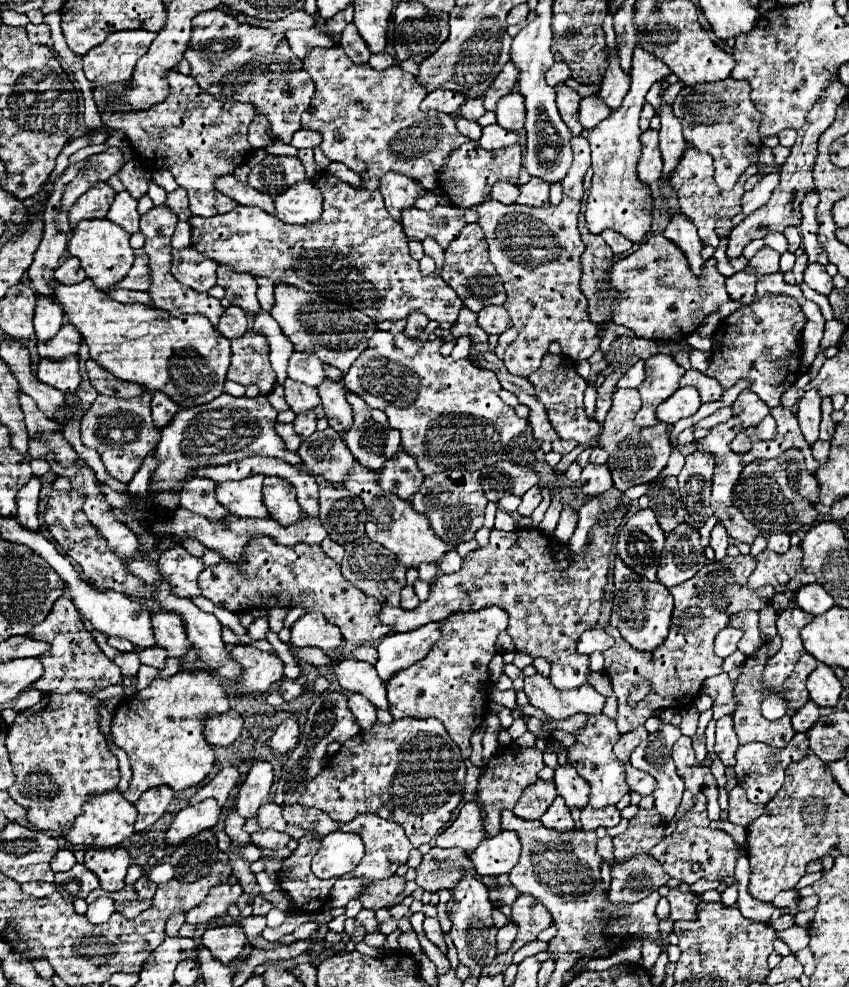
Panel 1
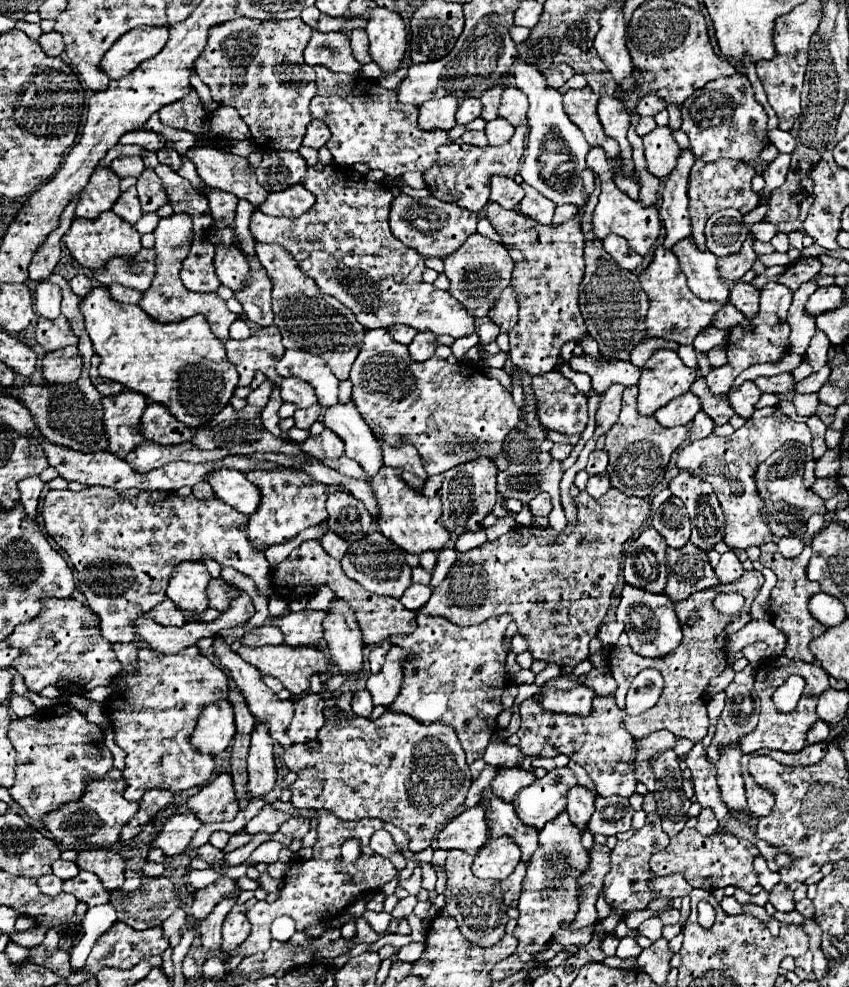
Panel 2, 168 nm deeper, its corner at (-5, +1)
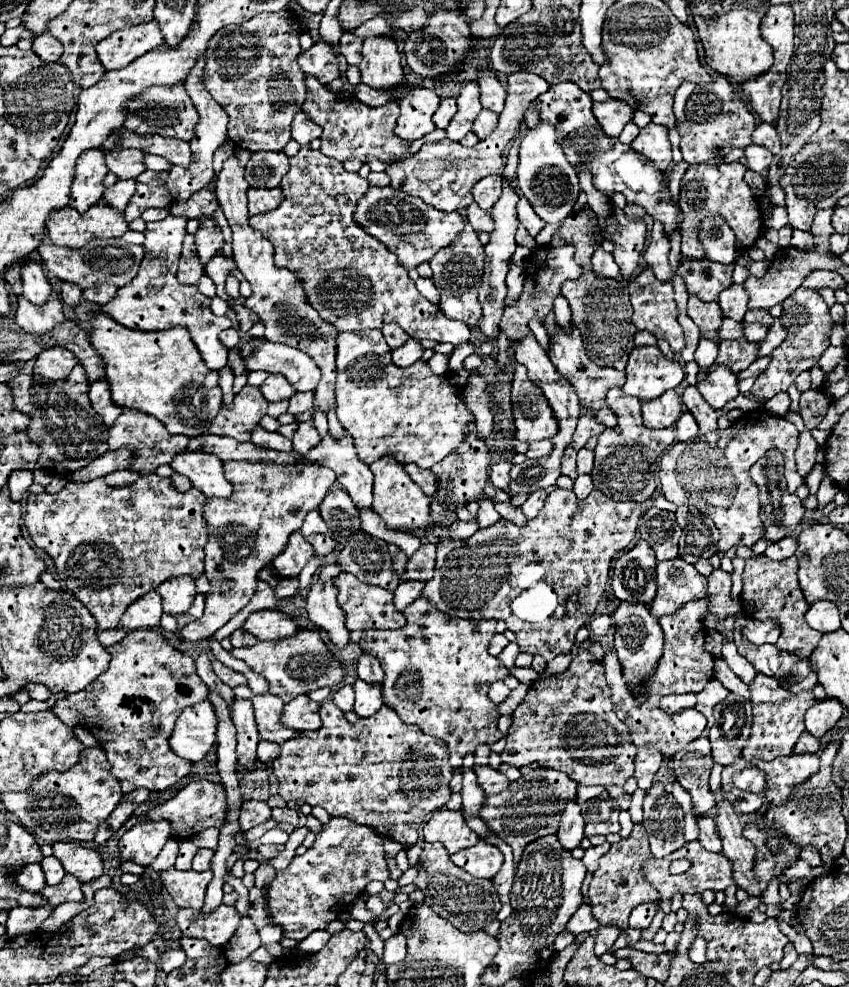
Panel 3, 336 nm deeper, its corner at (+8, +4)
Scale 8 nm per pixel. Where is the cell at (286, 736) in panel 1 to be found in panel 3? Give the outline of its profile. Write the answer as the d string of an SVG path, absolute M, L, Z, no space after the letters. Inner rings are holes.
M301 695L285 705L281 721L285 723L285 727L295 731L317 731L321 727L319 703L315 703L307 695Z

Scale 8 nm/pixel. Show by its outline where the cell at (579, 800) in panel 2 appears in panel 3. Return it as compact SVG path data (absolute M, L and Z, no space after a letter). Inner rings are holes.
M567 803L565 813L561 817L561 827L557 831L561 847L565 851L573 851L575 847L579 847L579 843L585 837L583 829L585 829L585 821L581 815L581 807L577 803Z

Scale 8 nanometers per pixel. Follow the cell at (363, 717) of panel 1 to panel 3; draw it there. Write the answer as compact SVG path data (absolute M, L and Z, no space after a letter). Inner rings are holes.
M343 685L335 695L333 695L333 703L343 711L351 711L353 709L353 687L351 685Z

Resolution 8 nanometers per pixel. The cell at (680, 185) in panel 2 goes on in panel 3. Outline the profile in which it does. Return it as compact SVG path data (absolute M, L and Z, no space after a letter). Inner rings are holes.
M655 223L653 231L651 231L651 243L643 257L659 281L673 279L673 271L669 265L669 249L671 249L671 245L669 245L669 239L665 239L665 233L661 231L661 223Z

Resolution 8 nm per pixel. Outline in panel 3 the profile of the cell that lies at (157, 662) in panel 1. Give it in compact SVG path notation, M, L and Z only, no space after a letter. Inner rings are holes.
M155 629L129 631L123 641L109 647L109 653L109 669L85 691L59 699L53 713L69 727L81 723L91 731L113 763L111 771L123 793L139 787L163 791L183 779L191 769L191 761L177 757L169 747L175 721L185 707L203 701L209 689L205 689L205 683L195 673L195 661L171 647Z

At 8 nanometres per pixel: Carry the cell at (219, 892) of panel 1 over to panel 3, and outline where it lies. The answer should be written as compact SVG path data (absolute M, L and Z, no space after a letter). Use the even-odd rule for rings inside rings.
M175 867L161 871L161 885L169 891L177 907L201 909L205 899L205 889L211 881L211 871L179 871Z

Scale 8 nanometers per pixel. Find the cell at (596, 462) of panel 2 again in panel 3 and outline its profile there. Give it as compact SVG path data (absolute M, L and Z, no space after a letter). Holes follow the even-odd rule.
M581 449L577 453L577 471L579 475L581 473L591 473L591 469L594 466L594 451L589 451L589 449Z

